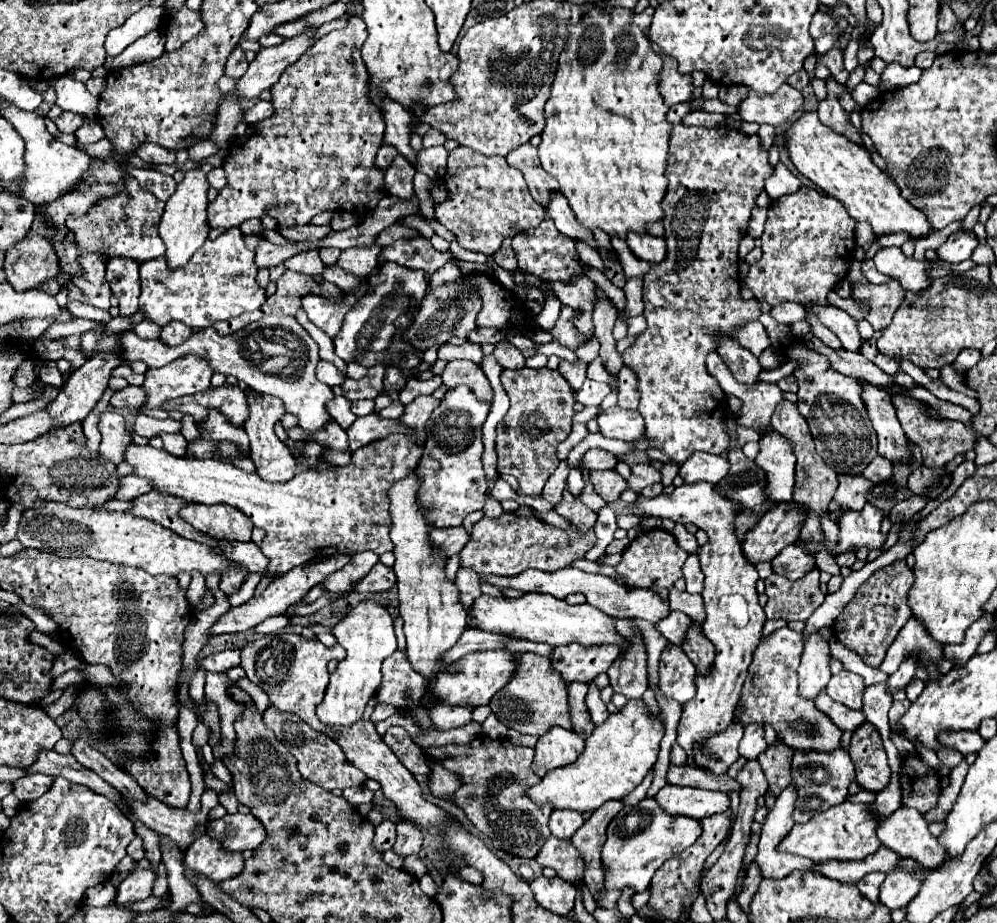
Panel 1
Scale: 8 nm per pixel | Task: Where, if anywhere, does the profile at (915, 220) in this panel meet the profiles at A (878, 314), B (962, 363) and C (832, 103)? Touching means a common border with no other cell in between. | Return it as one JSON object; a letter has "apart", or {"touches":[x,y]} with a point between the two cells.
{"A":"apart","B":"apart","C":{"touches":[836,131]}}

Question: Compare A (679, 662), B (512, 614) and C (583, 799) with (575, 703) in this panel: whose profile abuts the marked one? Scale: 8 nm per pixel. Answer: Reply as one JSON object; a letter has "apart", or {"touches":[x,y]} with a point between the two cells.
{"A":"apart","B":"apart","C":{"touches":[591,732]}}

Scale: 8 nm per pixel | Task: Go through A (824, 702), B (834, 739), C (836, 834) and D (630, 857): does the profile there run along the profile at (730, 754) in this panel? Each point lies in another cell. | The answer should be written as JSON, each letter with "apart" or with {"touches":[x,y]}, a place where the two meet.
{"A":"apart","B":{"touches":[739,723]},"C":"apart","D":"apart"}

